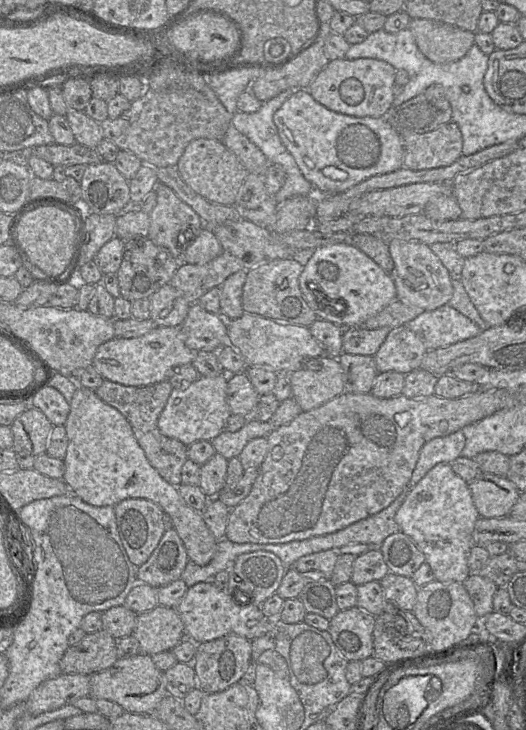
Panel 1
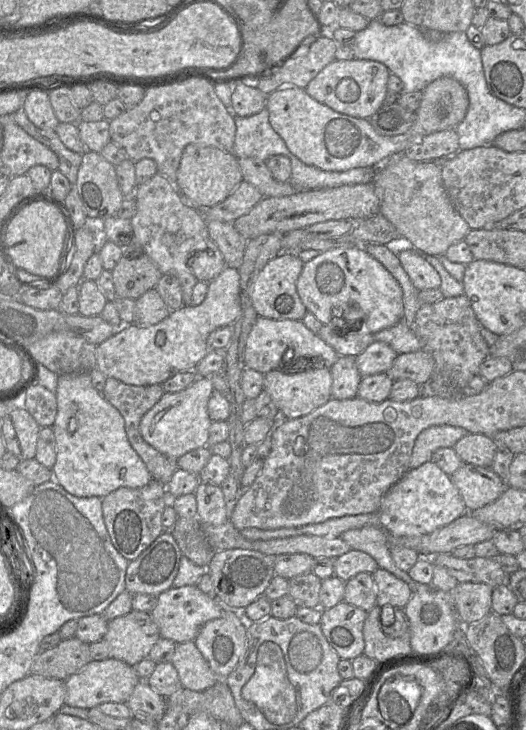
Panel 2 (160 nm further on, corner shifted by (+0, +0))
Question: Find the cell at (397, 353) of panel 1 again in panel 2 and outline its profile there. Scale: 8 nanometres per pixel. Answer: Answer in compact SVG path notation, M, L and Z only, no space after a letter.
M373 342L365 351L355 357L362 377L385 373L391 368L398 354L385 342Z

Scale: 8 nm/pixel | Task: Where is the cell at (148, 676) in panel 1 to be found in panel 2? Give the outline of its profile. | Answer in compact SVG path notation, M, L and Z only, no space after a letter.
M115 658L91 660L78 672L65 680L65 704L73 707L91 709L105 702L126 703L135 686L140 681L134 666Z

